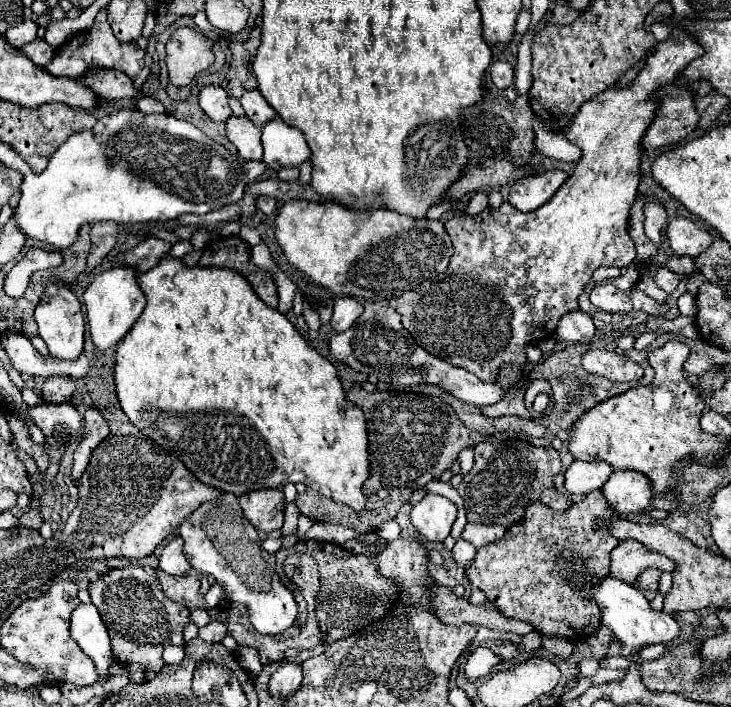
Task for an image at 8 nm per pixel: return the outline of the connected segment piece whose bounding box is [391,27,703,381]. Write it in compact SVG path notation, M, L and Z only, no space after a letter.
M673 27L671 35L657 43L633 83L627 87L613 85L595 95L595 99L583 103L571 127L563 131L565 137L581 149L581 159L569 179L543 207L531 213L521 213L505 201L497 209L487 207L479 215L459 215L445 223L447 235L453 243L453 255L447 271L419 289L391 299L391 307L401 315L403 327L423 349L471 371L481 381L495 381L497 369L503 363L525 365L525 345L553 337L561 315L579 309L577 297L583 293L583 287L589 283L597 267L627 267L633 263L637 251L627 231L627 217L631 205L639 197L637 187L641 181L643 157L641 141L647 131L647 123L651 123L651 115L655 115L655 107L659 107L655 93L667 83L679 79L681 71L701 53L703 47L695 37L687 35L681 27Z

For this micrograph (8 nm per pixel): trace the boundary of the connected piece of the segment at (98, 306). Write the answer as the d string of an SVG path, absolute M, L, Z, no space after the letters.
M121 265L107 269L93 277L89 287L83 293L83 301L87 305L87 321L91 329L91 339L95 347L109 349L119 343L119 339L125 337L125 333L133 327L133 323L139 319L143 307L145 307L145 293L139 289L137 281L139 273L133 267Z

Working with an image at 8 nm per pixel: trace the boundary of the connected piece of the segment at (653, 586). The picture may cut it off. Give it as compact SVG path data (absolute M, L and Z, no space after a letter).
M651 567L647 571L643 571L639 577L637 577L637 585L641 589L651 589L651 591L657 591L659 589L659 577L661 577L661 571L657 567Z

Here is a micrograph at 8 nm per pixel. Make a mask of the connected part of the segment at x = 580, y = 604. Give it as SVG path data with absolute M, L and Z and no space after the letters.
M589 491L569 511L555 511L543 503L533 503L521 521L511 525L499 541L477 549L467 577L487 599L507 617L529 621L543 635L563 635L581 641L593 635L599 625L599 607L587 599L587 587L595 579L609 575L611 551L619 539L599 521L621 517L613 513L603 493Z

